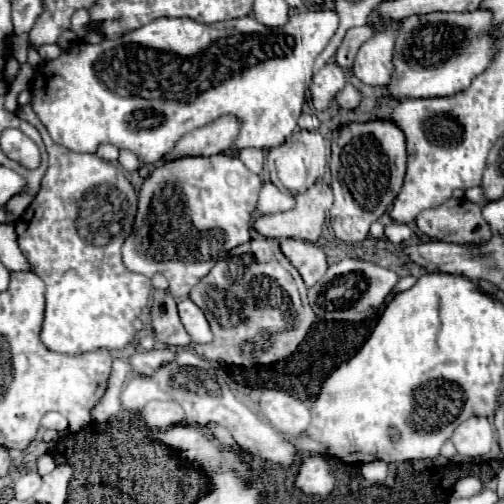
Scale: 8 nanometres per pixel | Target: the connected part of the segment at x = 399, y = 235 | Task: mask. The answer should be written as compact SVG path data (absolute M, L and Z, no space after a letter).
M398 223L386 225L386 227L384 227L384 233L386 233L386 237L388 237L392 243L402 243L402 241L406 241L406 239L412 235L412 231L410 231L408 225L398 225Z

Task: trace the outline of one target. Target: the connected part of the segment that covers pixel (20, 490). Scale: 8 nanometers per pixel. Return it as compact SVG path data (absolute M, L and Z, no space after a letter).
M26 471L14 483L14 497L30 499L40 489L40 485L42 485L42 477L38 475L38 471Z

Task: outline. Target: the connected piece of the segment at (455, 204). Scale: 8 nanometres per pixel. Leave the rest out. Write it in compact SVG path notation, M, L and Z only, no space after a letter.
M448 199L446 203L424 209L416 217L422 233L440 241L488 241L492 237L490 225L482 219L480 205L466 199Z

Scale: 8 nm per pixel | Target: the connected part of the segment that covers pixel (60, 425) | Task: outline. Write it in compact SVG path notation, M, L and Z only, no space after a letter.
M52 411L52 413L46 413L42 417L42 427L44 429L54 429L54 431L66 431L68 429L68 421L66 421L64 415Z

